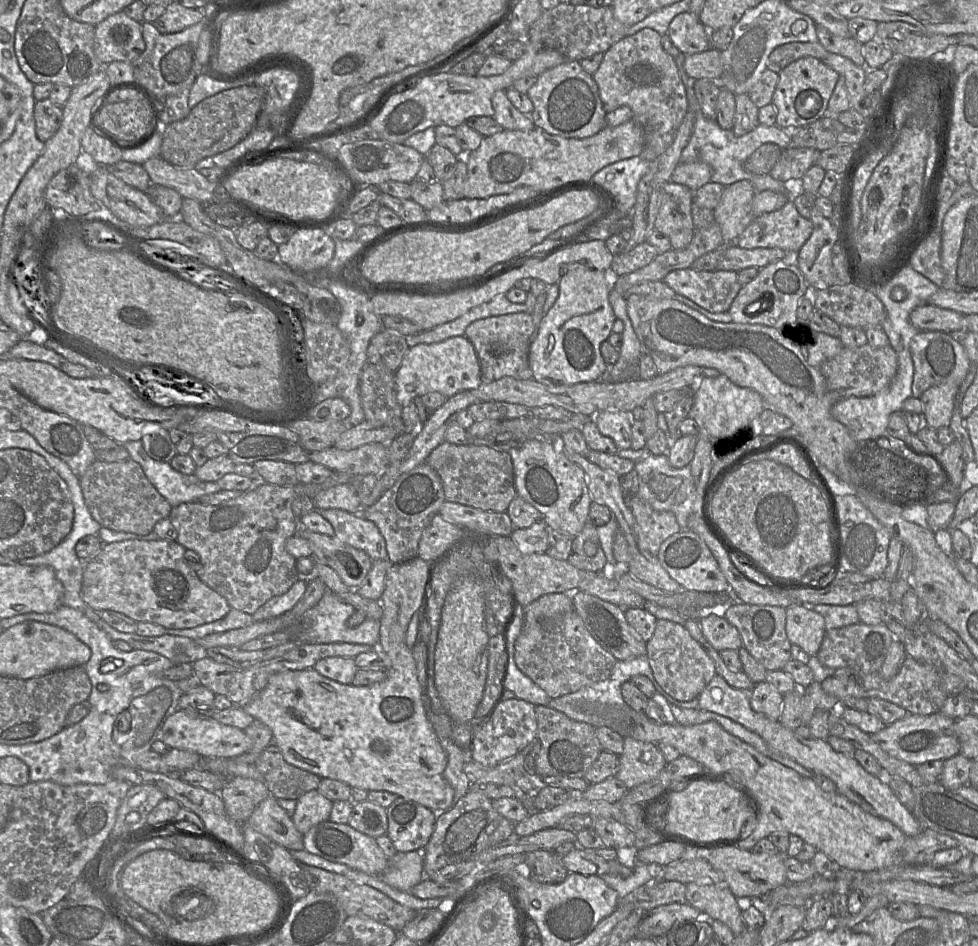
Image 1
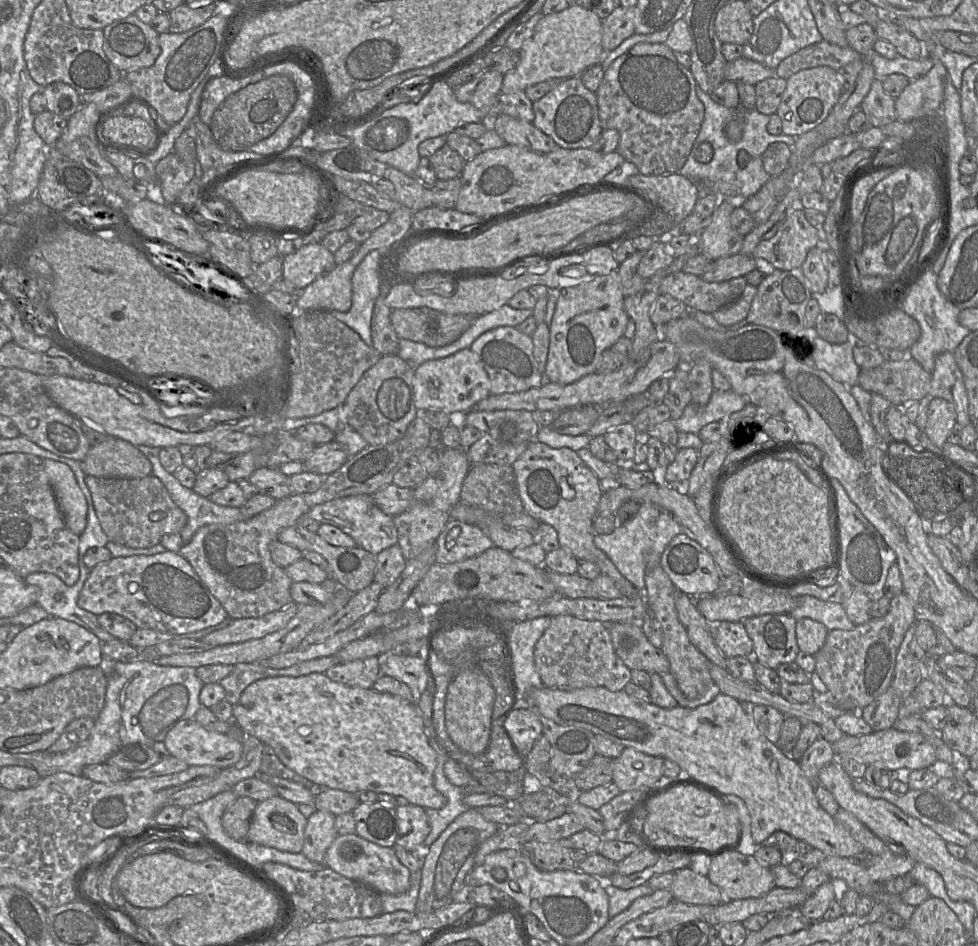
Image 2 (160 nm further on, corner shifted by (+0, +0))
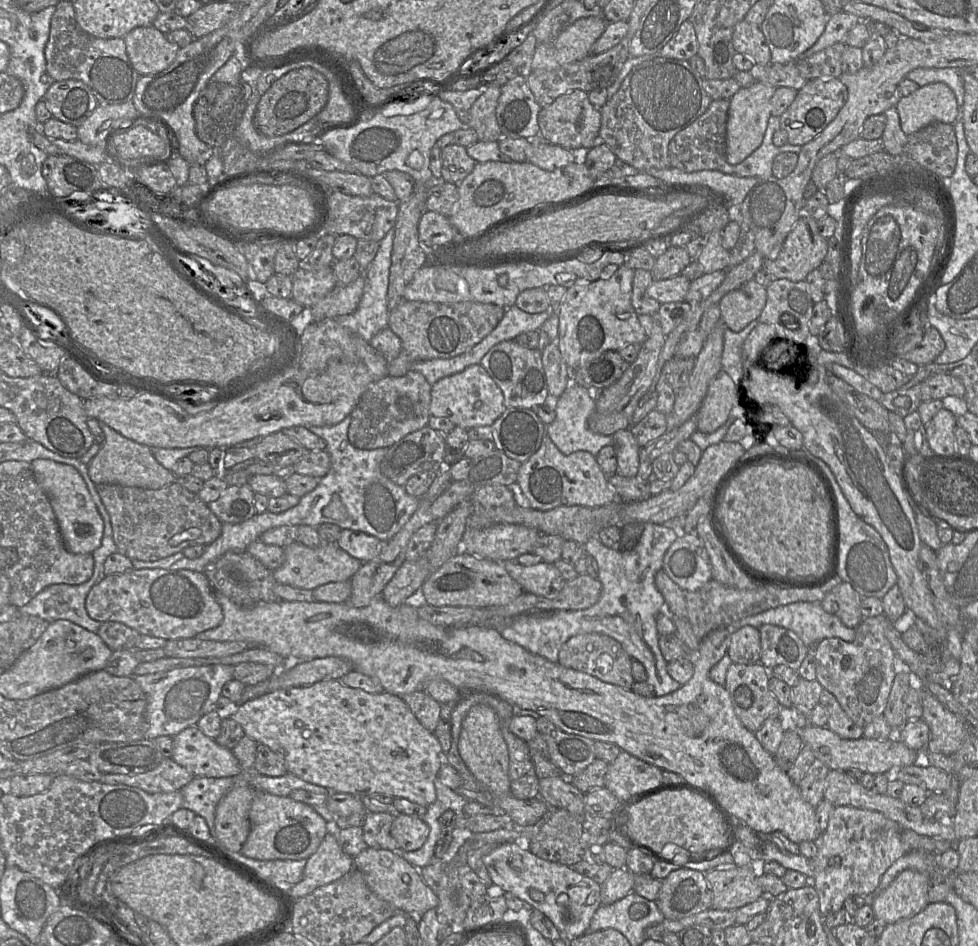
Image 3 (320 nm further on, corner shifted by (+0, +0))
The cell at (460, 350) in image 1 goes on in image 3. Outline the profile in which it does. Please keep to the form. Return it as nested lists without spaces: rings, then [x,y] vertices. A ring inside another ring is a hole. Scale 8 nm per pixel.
[[[481,364],[468,366],[463,371],[444,377],[431,385],[430,415],[446,417],[455,426],[466,430],[492,425],[505,411],[501,389]]]

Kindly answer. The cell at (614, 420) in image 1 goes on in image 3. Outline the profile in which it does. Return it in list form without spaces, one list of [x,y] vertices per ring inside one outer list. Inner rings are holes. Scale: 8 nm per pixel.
[[[621,429],[612,438],[617,458],[616,473],[624,477],[635,477],[639,468],[640,447],[634,435],[630,429]]]

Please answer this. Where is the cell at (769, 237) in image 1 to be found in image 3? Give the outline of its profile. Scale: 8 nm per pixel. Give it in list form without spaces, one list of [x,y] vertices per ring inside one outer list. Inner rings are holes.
[[[802,214],[785,238],[778,256],[764,259],[763,268],[776,279],[803,281],[824,262],[827,248],[827,239],[820,235],[817,220]]]

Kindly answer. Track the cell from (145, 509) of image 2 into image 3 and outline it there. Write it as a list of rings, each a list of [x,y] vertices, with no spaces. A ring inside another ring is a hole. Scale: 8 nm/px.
[[[176,480],[159,489],[127,487],[120,484],[97,484],[99,494],[111,520],[113,540],[117,551],[129,559],[156,561],[191,546],[207,546],[213,543],[222,532],[222,522],[215,516],[197,494],[188,491]]]

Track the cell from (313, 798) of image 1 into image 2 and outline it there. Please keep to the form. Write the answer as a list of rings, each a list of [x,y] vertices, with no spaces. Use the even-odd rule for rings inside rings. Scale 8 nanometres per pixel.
[[[316,810],[304,830],[302,853],[311,861],[324,863],[326,851],[338,836],[334,825],[335,815]]]

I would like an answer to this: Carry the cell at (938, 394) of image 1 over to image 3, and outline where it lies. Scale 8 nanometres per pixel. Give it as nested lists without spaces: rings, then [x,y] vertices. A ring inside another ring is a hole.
[[[944,407],[925,425],[927,440],[935,458],[958,454],[954,434],[956,426],[957,417]]]

